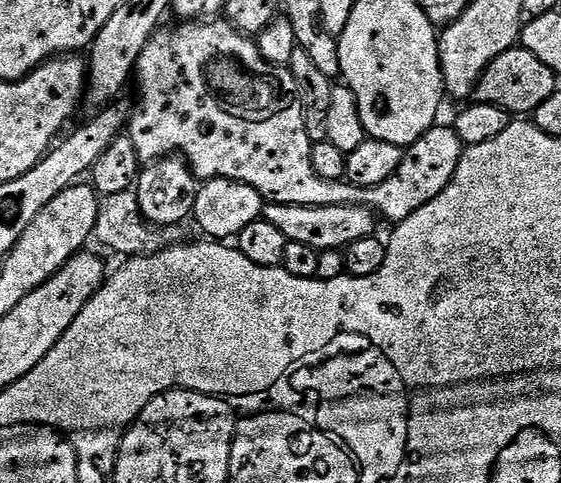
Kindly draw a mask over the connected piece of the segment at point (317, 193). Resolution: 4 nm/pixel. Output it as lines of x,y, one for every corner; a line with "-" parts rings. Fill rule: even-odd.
199,20
194,24
179,24
183,26
175,26
172,30
168,28
160,28
155,31
155,35
149,40
149,44
143,50
143,54
139,57
138,64
135,65
134,77
139,78
139,99
135,102
135,110
129,114
129,136
133,140
133,144
137,148
140,159
144,163
152,164
164,159
168,156
182,156
186,159
188,165
195,173
195,177
199,180
210,180
213,178
228,178
229,180
237,180
249,184
253,188
257,188
257,192
262,194
268,203
274,204
297,204
298,206
370,206
376,215
385,217
391,221
391,224
404,222
409,216
413,216
413,212
417,212
425,204
429,204
437,196
441,196
441,192
445,192
445,188
453,180
453,176
459,167
459,161
463,159
464,144
457,136
457,132
450,125
442,126
436,124
424,135
421,135
415,143
406,147
403,159
401,160
401,168
397,168
397,172
389,180
385,180
385,184
374,186
368,190
361,190
358,186
351,185
350,182
344,180
341,182
330,182
321,176
317,176
317,172
313,168
313,160
311,159
312,143
309,136
305,132
305,112
303,111
303,101
299,99
299,89
295,83
295,77
292,76
287,66
275,66
269,60
265,60
265,56
261,56
259,51
259,43
254,37
242,33
227,20

